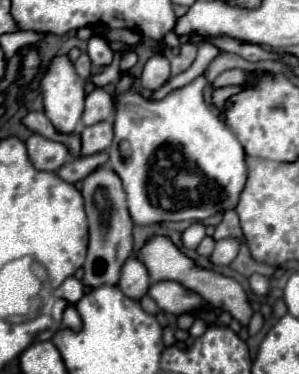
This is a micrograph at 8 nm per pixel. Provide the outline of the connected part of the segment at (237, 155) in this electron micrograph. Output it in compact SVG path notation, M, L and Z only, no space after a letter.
M205 74L197 76L191 84L167 94L159 102L151 102L131 90L133 80L121 78L117 84L117 114L115 138L109 148L109 166L123 180L127 192L127 206L137 226L179 222L179 220L205 220L217 212L233 210L247 182L245 150L237 136L219 120L219 116L205 104L203 88Z

